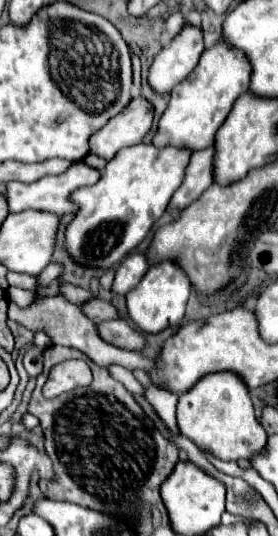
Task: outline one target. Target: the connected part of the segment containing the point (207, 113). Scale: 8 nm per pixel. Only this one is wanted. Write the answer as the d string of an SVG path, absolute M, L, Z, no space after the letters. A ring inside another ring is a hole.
M219 40L213 48L201 54L201 60L191 72L191 76L173 88L169 106L165 108L157 124L157 132L153 134L151 144L157 148L163 146L187 148L191 152L209 148L213 144L217 128L227 118L233 102L237 100L239 94L247 90L249 76L251 76L251 66L245 54Z

